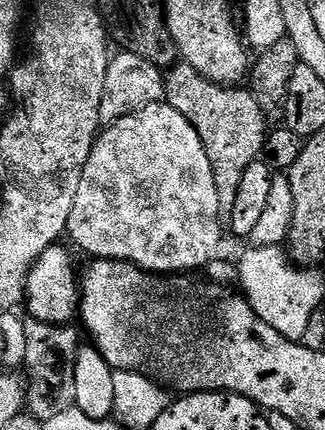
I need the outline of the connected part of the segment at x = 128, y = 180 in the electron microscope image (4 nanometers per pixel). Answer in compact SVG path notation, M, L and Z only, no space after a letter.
M165 101L107 124L96 136L74 197L74 209L70 209L66 235L92 259L126 261L153 273L192 273L195 267L207 268L217 254L220 222L214 169L210 169L202 137L178 109Z

